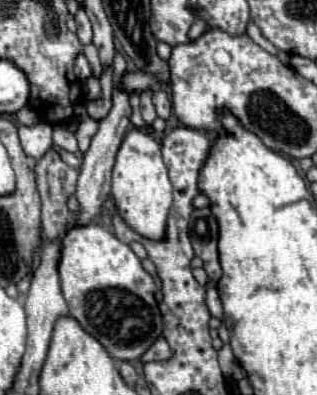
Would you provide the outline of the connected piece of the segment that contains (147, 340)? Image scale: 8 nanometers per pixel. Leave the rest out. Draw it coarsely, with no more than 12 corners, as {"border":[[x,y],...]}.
{"border":[[89,223],[61,241],[69,315],[117,361],[163,319],[129,243]]}

